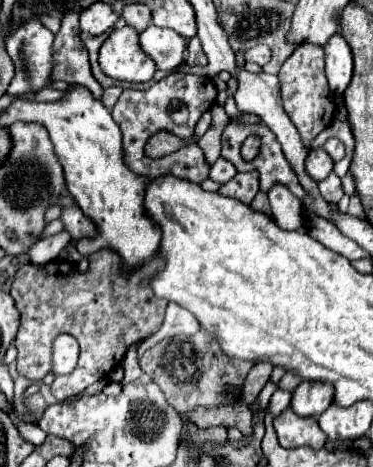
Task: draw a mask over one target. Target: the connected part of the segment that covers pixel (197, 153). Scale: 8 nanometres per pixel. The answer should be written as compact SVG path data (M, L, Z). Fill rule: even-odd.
M171 73L159 83L151 85L145 91L125 89L119 97L119 103L113 107L113 119L119 123L123 131L123 147L125 147L125 163L131 171L141 173L149 179L157 179L163 175L173 175L181 179L189 179L193 183L201 183L209 177L209 165L205 163L203 151L193 143L181 149L179 153L165 155L161 159L151 159L145 155L143 147L151 135L157 131L169 131L181 139L191 139L195 123L199 117L215 103L215 83L209 83L203 77L193 77L193 73Z

